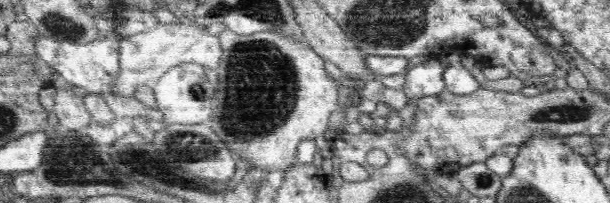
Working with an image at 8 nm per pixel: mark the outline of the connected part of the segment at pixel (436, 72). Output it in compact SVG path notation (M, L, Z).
M427 60L412 68L406 76L404 93L408 99L421 99L424 95L436 95L445 90L445 63Z

